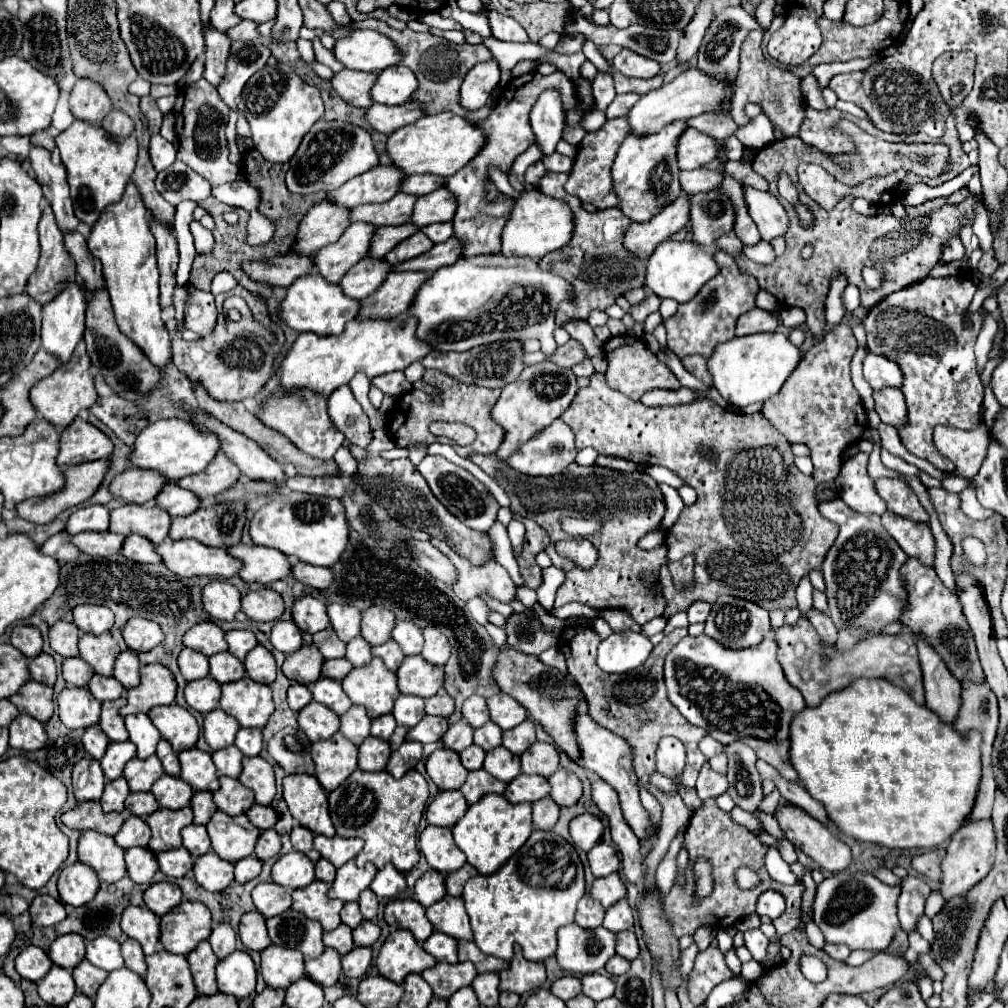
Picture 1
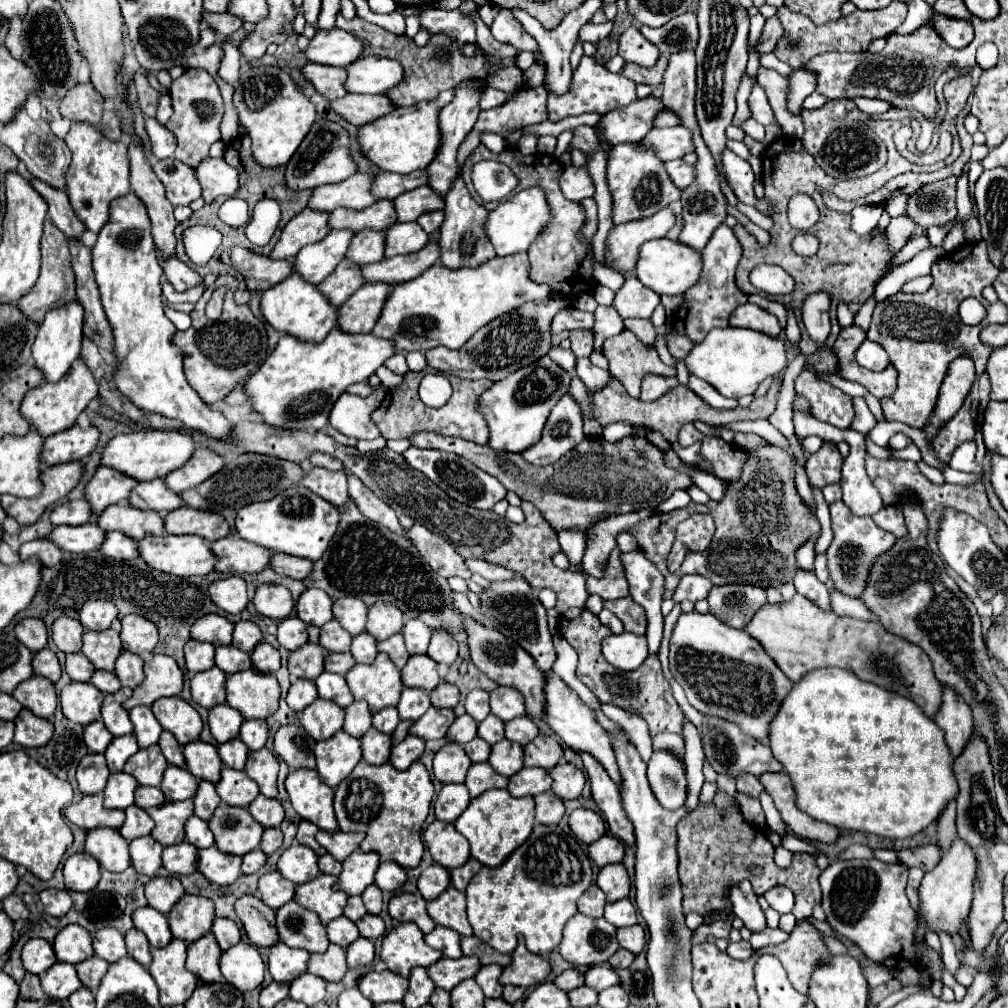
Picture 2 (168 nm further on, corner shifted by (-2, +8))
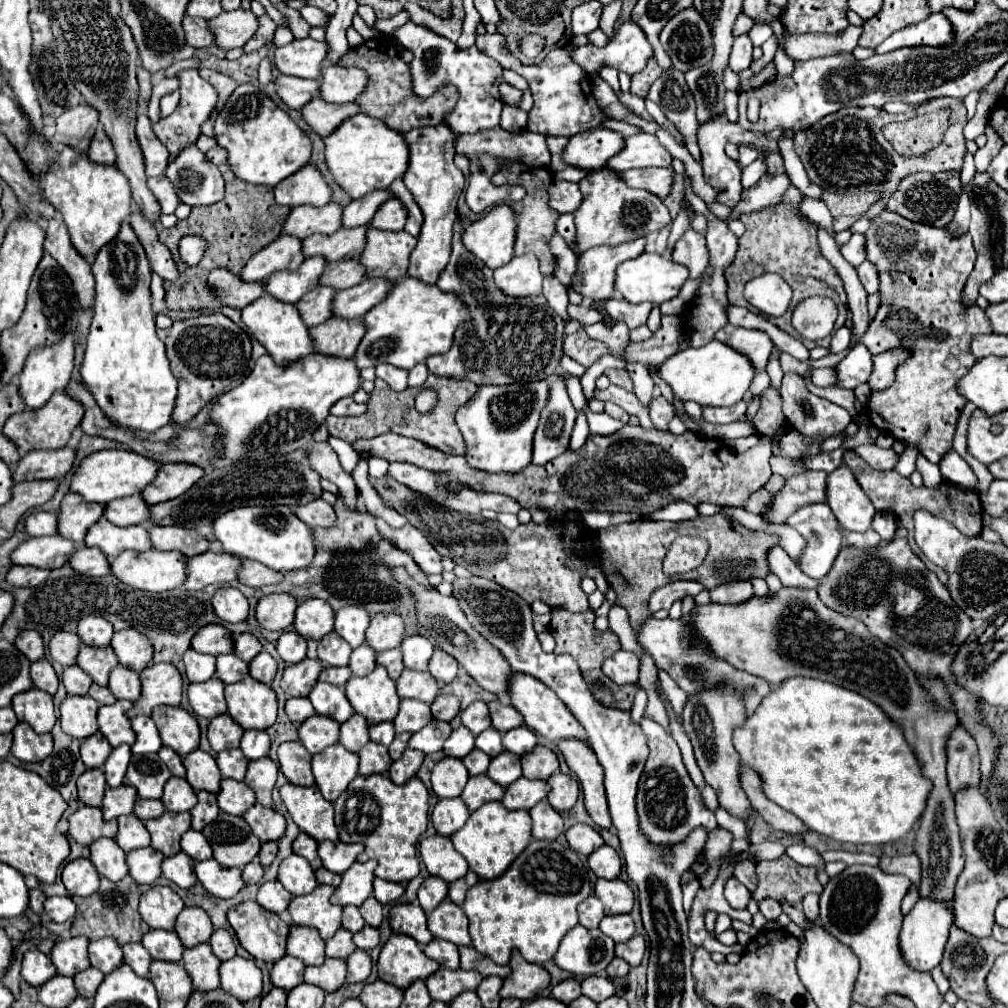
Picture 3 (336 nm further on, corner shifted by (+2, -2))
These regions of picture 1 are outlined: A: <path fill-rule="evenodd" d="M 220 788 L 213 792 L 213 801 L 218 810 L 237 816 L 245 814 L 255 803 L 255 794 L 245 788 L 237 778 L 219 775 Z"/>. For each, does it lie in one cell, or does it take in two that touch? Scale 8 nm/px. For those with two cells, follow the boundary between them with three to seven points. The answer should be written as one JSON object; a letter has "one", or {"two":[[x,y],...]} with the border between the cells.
{"A":"one"}

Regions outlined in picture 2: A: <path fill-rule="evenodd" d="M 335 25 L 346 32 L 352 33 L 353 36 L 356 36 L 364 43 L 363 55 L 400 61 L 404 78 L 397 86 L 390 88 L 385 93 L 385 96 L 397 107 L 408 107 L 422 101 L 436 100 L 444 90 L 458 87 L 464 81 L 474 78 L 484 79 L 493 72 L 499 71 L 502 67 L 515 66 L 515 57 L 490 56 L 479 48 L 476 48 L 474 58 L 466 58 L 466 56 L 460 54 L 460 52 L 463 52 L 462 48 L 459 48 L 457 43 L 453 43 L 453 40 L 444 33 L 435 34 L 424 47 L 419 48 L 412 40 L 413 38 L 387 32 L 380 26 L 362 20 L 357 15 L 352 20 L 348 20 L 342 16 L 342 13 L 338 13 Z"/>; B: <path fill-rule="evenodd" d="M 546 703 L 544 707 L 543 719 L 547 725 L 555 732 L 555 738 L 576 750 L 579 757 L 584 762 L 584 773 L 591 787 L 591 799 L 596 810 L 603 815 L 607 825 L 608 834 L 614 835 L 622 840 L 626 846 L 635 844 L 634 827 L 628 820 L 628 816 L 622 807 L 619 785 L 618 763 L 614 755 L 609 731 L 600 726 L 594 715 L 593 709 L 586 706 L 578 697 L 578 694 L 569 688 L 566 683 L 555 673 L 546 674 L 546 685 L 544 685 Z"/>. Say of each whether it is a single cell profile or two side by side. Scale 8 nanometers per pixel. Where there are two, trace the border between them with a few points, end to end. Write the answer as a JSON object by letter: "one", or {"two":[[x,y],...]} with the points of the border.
{"A":"one","B":{"two":[[578,752],[580,750],[587,751],[618,785]]}}

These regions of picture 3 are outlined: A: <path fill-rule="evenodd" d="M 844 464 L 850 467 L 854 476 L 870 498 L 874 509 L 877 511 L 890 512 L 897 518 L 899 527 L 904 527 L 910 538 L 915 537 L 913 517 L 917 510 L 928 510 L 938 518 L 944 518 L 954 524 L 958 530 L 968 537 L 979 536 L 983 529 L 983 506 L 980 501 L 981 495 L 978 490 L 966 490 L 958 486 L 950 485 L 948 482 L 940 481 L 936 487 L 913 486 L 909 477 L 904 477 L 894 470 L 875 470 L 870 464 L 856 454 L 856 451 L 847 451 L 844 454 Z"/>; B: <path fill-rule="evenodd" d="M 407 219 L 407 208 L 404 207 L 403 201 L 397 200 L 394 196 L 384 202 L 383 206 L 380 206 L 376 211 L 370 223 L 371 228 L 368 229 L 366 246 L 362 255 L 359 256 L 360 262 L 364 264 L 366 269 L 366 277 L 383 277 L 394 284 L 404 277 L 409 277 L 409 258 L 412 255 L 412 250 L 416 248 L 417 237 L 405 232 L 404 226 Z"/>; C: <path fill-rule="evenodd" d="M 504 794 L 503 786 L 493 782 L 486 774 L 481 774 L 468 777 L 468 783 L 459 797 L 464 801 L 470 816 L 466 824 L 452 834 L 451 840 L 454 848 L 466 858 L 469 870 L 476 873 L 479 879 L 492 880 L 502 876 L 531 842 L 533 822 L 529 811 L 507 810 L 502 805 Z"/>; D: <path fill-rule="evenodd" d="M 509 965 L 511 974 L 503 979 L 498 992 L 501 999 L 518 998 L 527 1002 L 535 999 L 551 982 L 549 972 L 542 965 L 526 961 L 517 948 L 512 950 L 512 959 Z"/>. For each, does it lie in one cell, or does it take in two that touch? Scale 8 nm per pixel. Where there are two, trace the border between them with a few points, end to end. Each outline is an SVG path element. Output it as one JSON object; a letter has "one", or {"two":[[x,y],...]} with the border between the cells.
{"A":"one","B":{"two":[[371,227],[384,230],[403,230]]},"C":{"two":[[501,801],[487,801],[470,813]]},"D":"one"}

